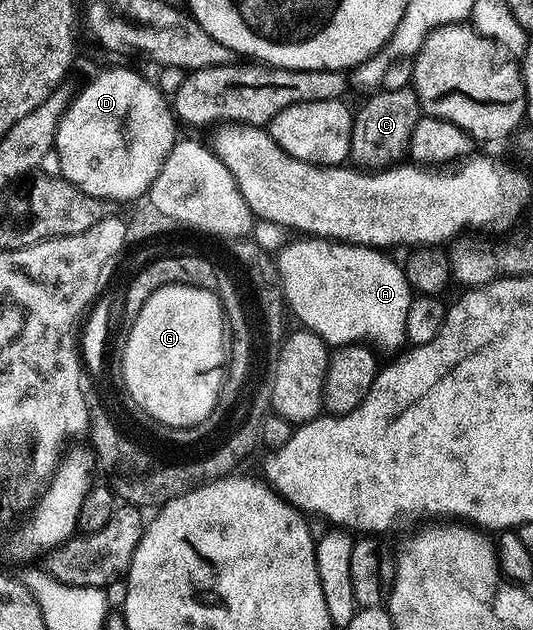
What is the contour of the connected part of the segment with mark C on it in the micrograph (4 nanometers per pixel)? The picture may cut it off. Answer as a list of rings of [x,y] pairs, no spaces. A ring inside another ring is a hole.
[[[413,86],[388,91],[379,90],[371,94],[364,107],[355,114],[351,156],[355,162],[376,161],[381,168],[397,164],[409,150],[412,131],[422,116],[419,97]],[[402,156],[402,157],[401,157]]]

